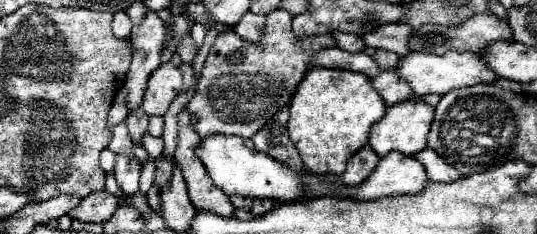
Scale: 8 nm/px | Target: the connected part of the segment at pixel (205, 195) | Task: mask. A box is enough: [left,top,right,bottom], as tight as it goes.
[173,109,235,217]

